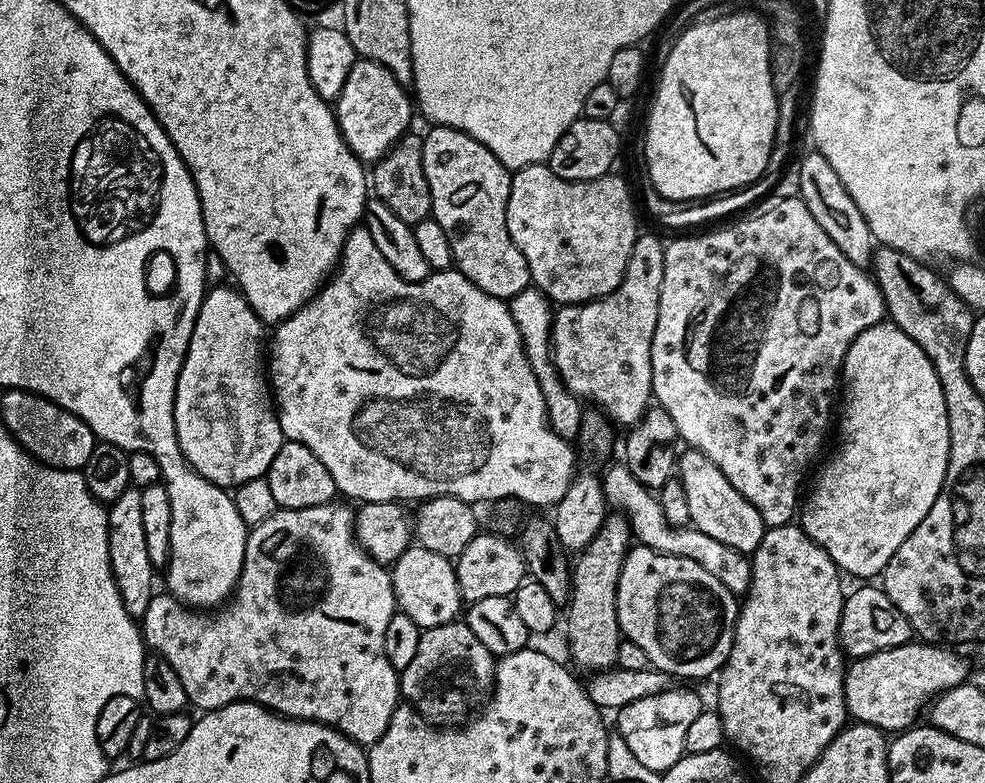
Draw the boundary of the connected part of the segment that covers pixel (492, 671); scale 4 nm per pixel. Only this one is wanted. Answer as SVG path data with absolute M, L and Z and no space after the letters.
M453 622L423 629L418 651L415 652L410 666L406 666L406 670L399 673L401 697L417 712L421 712L430 724L459 725L467 721L491 697L492 686L496 683L496 661L497 657L493 656L490 650L486 650L486 646L478 642L478 638L474 638L474 630L470 630L466 622Z

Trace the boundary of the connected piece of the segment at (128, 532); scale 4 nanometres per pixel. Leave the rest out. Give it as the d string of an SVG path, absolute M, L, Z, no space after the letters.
M129 487L118 494L113 504L107 505L108 514L108 549L110 550L110 566L114 574L114 582L120 591L126 610L134 618L143 618L146 606L150 606L150 598L154 594L152 575L154 569L150 562L150 550L146 550L146 530L142 526L142 491Z

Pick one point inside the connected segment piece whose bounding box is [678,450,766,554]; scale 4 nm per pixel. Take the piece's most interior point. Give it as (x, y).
(716, 509)

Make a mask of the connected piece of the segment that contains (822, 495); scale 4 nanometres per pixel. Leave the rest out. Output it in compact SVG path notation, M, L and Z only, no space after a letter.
M891 322L870 326L850 342L842 369L842 400L843 396L844 405L838 408L840 441L836 453L817 474L812 493L807 493L799 509L798 523L811 540L830 554L841 573L879 577L886 562L894 558L894 550L910 538L942 490L950 454L946 398L922 346Z

